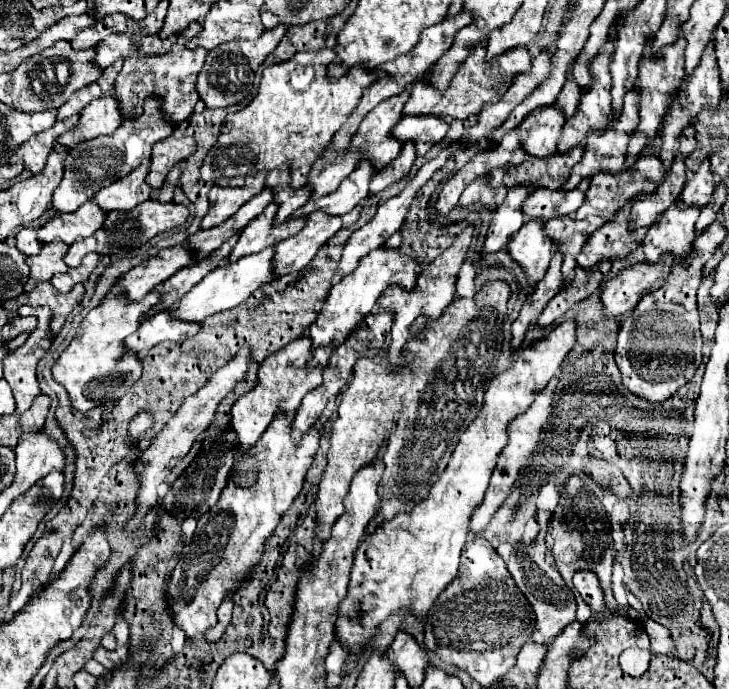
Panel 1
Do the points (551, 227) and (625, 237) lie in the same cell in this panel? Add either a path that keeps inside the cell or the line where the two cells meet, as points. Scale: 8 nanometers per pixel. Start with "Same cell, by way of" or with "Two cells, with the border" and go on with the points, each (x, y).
Two cells, with the border (577, 266), (576, 257), (582, 250), (584, 243), (606, 221)

